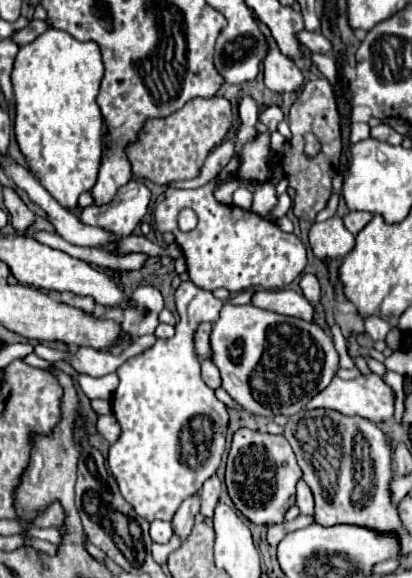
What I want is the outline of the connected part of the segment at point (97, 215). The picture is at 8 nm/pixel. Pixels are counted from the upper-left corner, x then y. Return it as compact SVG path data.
M131 180L117 190L113 200L103 206L81 210L79 218L89 226L99 226L113 232L117 238L129 236L147 212L151 192L141 180Z

